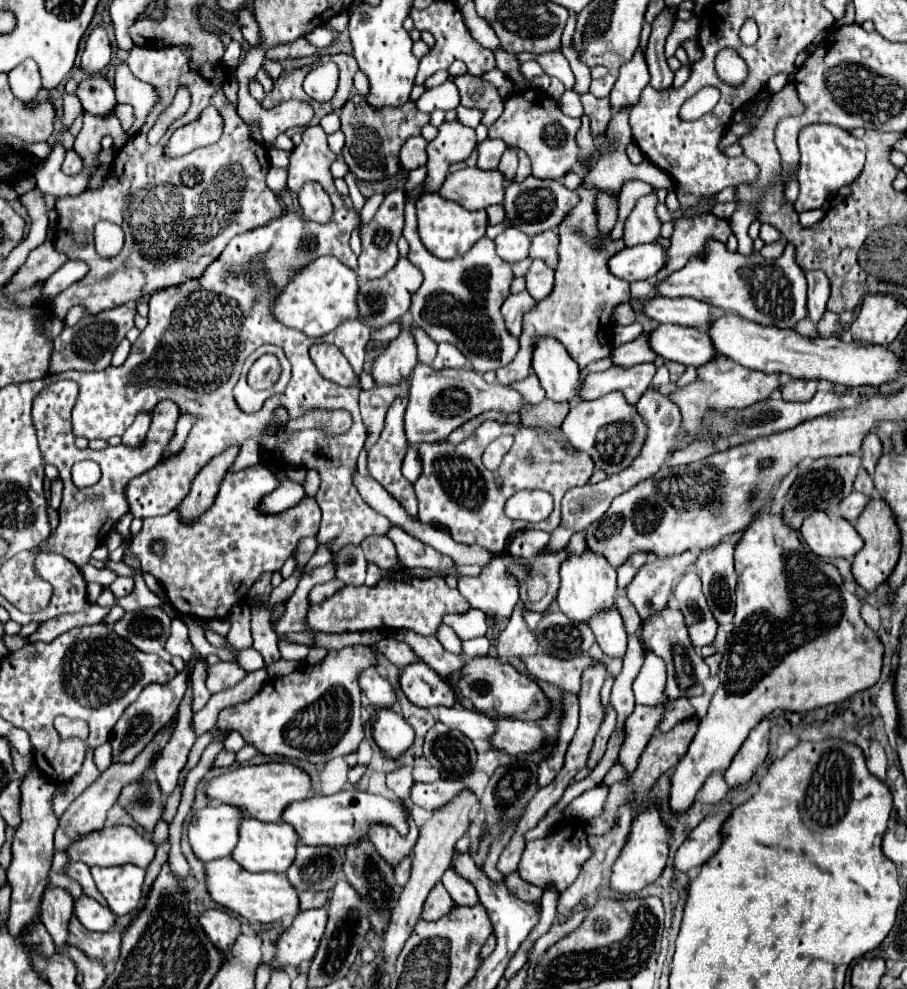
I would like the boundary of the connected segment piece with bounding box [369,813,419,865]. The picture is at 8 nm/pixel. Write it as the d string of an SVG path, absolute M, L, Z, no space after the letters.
M409 813L409 833L407 833L407 837L403 837L397 829L383 825L383 823L373 823L371 829L369 829L369 839L375 843L377 853L381 853L381 857L385 857L391 865L397 865L403 857L407 857L409 851L417 843L419 829L415 827L415 823L411 819L413 817Z

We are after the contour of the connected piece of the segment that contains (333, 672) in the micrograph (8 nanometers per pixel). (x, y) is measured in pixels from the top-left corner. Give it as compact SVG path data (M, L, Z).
M355 645L329 651L319 665L305 665L289 675L271 679L249 701L219 713L219 729L235 729L261 755L281 755L307 763L327 763L357 751L363 739L361 689L357 675L375 663L371 647Z

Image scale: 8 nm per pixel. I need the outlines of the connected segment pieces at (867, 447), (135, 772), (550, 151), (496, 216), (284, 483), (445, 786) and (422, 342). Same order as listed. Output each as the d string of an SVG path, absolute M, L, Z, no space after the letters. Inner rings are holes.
M869 433L869 437L865 437L863 441L863 449L861 449L861 459L863 459L863 467L869 475L873 475L875 465L881 457L881 441L875 433Z
M173 717L173 721L169 721L169 723L153 737L153 741L151 741L131 763L113 763L107 771L103 771L103 773L99 775L99 779L97 779L93 785L89 785L89 787L67 807L67 811L61 815L59 827L57 827L57 831L55 831L55 845L57 845L59 851L63 851L65 845L69 845L69 841L73 841L73 837L81 837L81 835L85 835L85 833L103 829L105 819L107 819L107 811L115 805L115 799L117 799L121 787L127 785L127 783L131 783L131 781L137 781L137 779L151 767L153 757L155 757L155 755L167 745L167 741L171 739L175 725L177 725L177 717Z
M543 91L513 93L505 99L505 111L489 127L489 137L503 139L505 143L523 149L533 165L533 177L539 179L563 179L579 161L579 145L575 135L581 127L581 119L567 117L559 105Z
M493 205L493 207L487 207L485 211L489 215L489 225L497 225L497 223L505 221L505 209L503 209L503 205Z
M285 471L277 473L277 481L279 481L279 487L273 493L269 493L261 503L263 513L281 513L289 507L295 507L305 497L303 487L291 481Z
M435 781L435 783L415 783L411 789L411 801L427 811L437 811L445 807L453 797L457 797L463 789L463 783L453 781Z
M413 327L411 335L415 337L415 345L417 345L417 359L419 359L421 363L431 365L431 363L433 363L435 353L437 353L437 343L435 343L435 341L431 341L431 339L427 337L427 333L423 333L423 329L417 329L417 327Z

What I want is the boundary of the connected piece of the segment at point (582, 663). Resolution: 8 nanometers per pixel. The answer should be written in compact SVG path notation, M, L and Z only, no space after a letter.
M537 653L537 655L529 655L529 657L521 657L521 661L525 663L527 671L533 677L537 677L541 681L549 681L557 687L569 689L571 693L579 693L581 673L583 673L583 669L587 669L591 665L589 655L579 655L575 659L557 659L547 653Z

